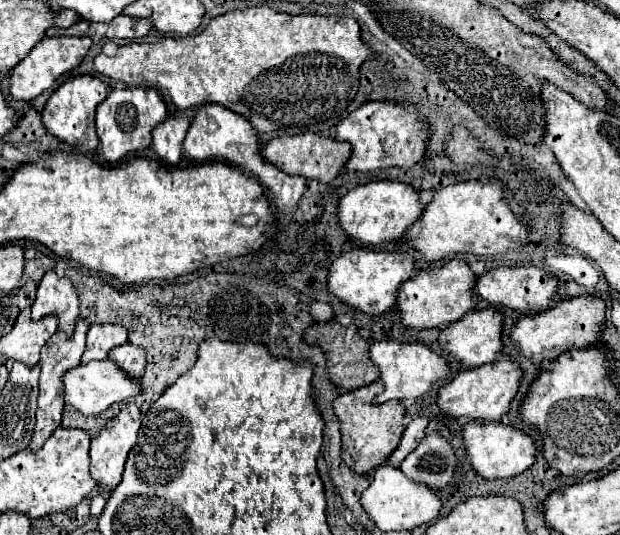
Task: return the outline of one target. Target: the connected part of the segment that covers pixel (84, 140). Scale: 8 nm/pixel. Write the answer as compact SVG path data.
M75 76L65 84L61 84L45 102L43 126L47 128L47 132L67 142L69 146L83 152L93 152L99 144L99 138L95 134L95 108L105 100L105 96L107 96L107 86L99 78Z

